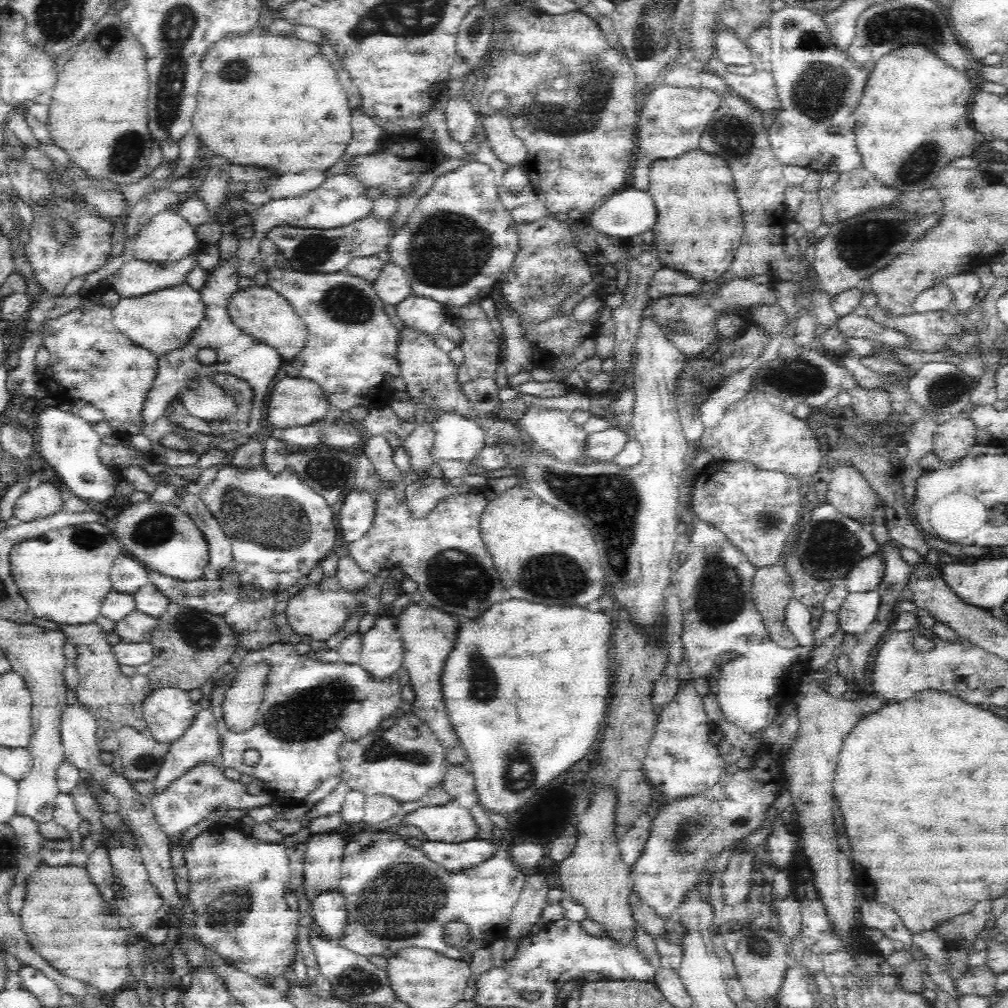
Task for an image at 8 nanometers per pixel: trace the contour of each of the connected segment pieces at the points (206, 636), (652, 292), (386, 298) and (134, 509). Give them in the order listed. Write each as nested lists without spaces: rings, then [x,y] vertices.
[[[169,602],[166,612],[157,618],[157,625],[153,630],[150,643],[154,647],[155,654],[150,662],[151,670],[147,674],[150,687],[154,690],[174,687],[189,691],[193,688],[206,689],[210,686],[210,676],[224,663],[228,663],[230,656],[236,651],[237,638],[222,616]]]
[[[661,267],[652,278],[648,286],[650,299],[658,300],[666,296],[692,295],[701,288],[704,283],[692,279],[692,277],[680,275],[674,269]]]
[[[385,261],[384,269],[373,283],[378,297],[386,304],[396,307],[412,295],[411,285],[402,269]]]
[[[145,500],[126,507],[116,518],[113,534],[125,554],[136,558],[147,570],[176,580],[199,579],[209,563],[209,547],[204,535],[196,523],[172,502],[160,504]]]

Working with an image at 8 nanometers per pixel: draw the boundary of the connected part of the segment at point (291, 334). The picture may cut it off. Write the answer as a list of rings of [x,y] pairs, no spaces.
[[[255,284],[236,292],[227,306],[230,321],[244,334],[252,337],[256,342],[278,349],[285,363],[299,354],[308,336],[304,322],[295,314],[288,301],[280,294],[270,289],[268,285]]]

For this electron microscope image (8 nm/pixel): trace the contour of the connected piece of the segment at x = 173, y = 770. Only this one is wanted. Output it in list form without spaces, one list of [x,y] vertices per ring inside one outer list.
[[[211,707],[197,708],[193,723],[186,730],[186,734],[182,738],[178,738],[176,742],[172,742],[169,746],[168,753],[164,758],[164,762],[162,762],[162,766],[160,766],[158,774],[156,774],[156,778],[151,781],[152,787],[154,787],[151,792],[152,797],[161,794],[176,778],[180,778],[182,773],[190,770],[190,768],[194,768],[197,764],[217,764],[218,766],[223,766],[220,737],[218,737],[217,732],[217,720]]]

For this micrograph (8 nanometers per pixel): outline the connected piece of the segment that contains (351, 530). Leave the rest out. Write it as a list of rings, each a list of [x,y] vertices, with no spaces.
[[[353,489],[345,496],[338,520],[342,540],[352,543],[366,535],[375,517],[375,500],[367,492]]]

